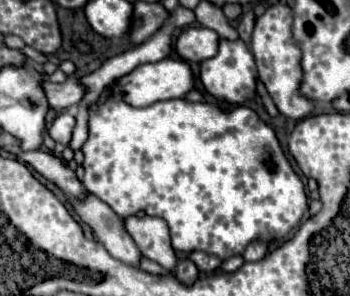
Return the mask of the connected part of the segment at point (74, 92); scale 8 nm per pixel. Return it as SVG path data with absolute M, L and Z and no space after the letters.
M69 77L65 83L51 83L45 81L45 97L49 99L49 109L63 111L69 105L75 105L81 101L85 89L77 83L75 77Z

